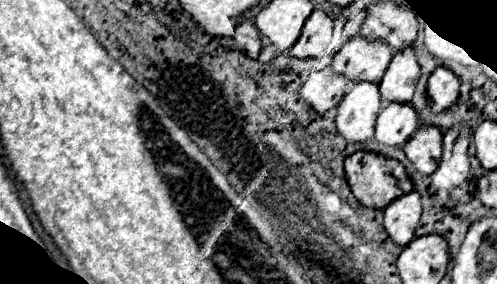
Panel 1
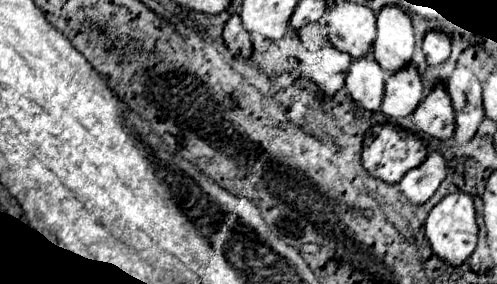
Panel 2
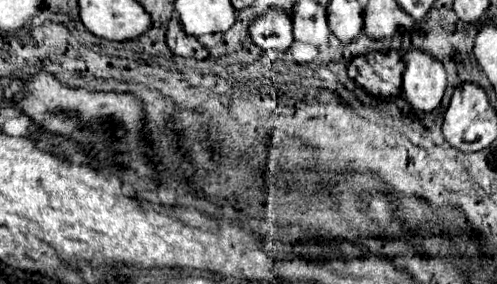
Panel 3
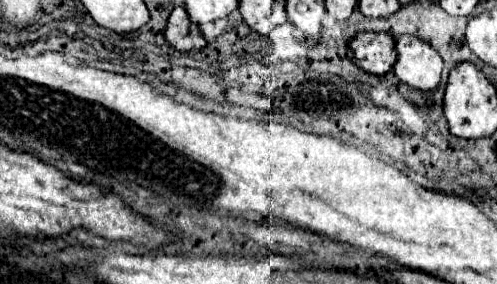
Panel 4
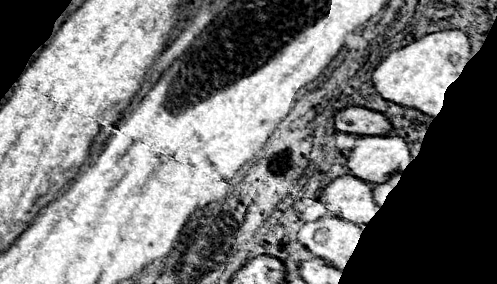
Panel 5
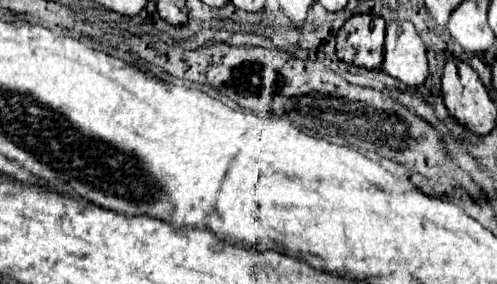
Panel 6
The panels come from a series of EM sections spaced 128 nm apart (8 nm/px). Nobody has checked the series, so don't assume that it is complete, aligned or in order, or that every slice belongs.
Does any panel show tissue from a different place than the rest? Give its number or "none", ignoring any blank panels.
none

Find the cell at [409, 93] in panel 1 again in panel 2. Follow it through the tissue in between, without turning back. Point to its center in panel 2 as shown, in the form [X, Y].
[391, 47]

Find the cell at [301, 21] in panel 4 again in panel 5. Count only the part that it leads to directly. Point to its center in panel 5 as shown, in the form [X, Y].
[339, 243]

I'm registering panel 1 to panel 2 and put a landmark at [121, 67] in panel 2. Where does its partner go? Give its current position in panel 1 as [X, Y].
[139, 55]

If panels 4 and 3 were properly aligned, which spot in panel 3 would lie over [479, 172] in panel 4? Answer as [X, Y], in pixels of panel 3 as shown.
[474, 173]

